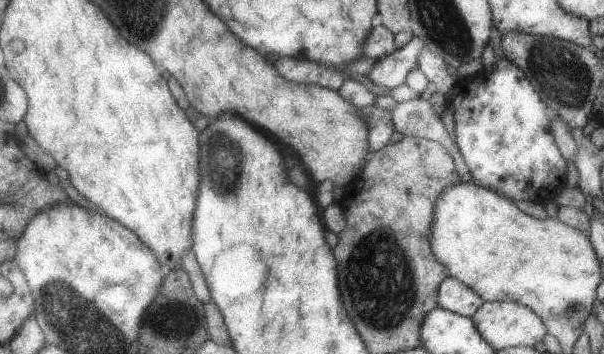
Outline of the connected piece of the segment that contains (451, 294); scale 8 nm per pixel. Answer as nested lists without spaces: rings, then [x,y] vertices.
[[[446,276],[437,289],[438,306],[469,318],[484,302],[479,294],[456,278]]]

